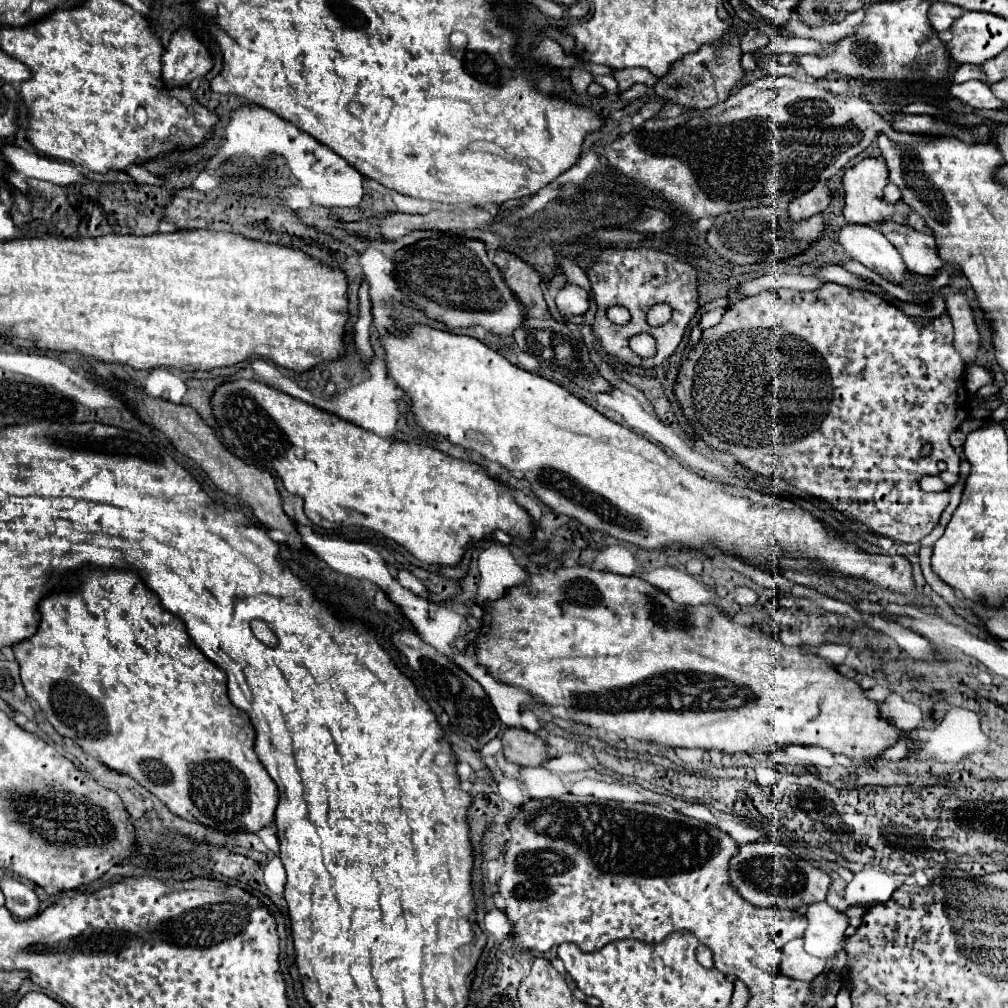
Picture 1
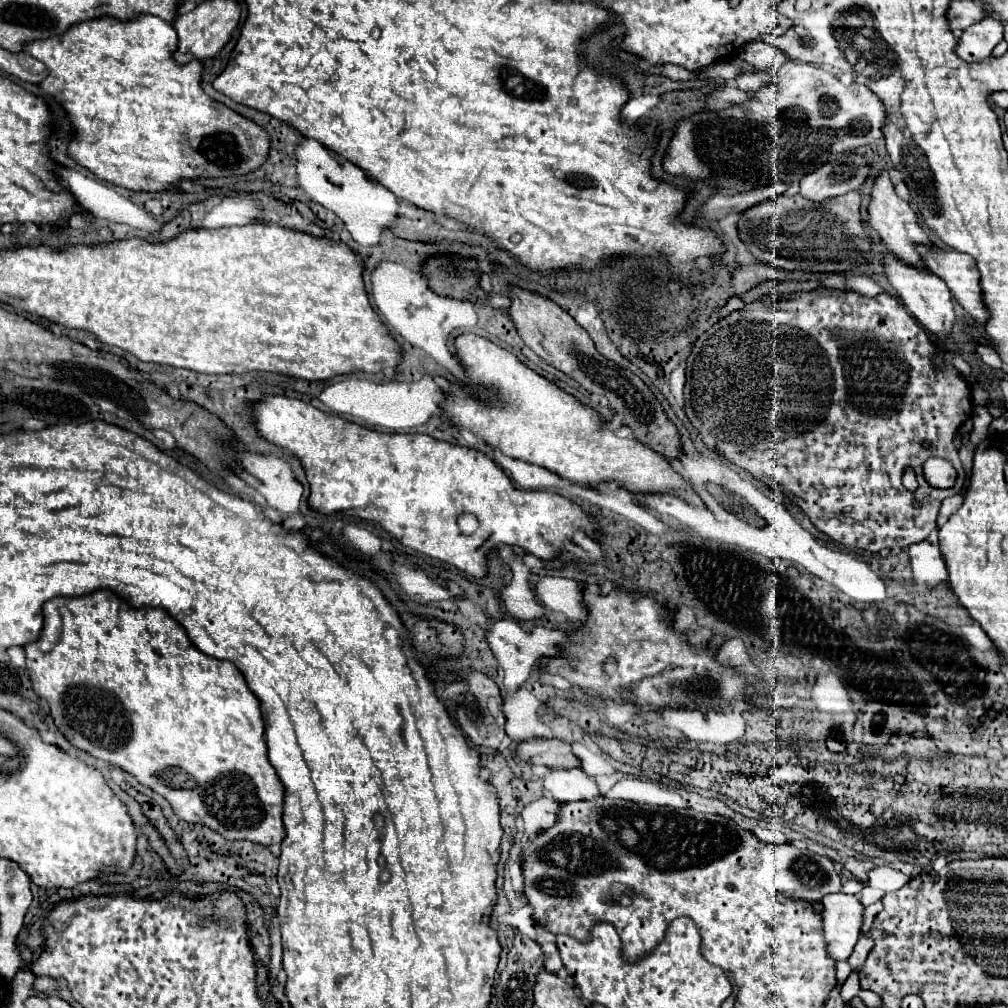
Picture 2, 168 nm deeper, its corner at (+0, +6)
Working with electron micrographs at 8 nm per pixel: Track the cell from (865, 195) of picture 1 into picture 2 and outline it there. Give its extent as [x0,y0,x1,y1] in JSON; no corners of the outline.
[870,172,934,268]

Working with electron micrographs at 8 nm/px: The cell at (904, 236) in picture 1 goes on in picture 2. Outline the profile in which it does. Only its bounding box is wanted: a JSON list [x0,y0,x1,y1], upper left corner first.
[918,248,988,326]

